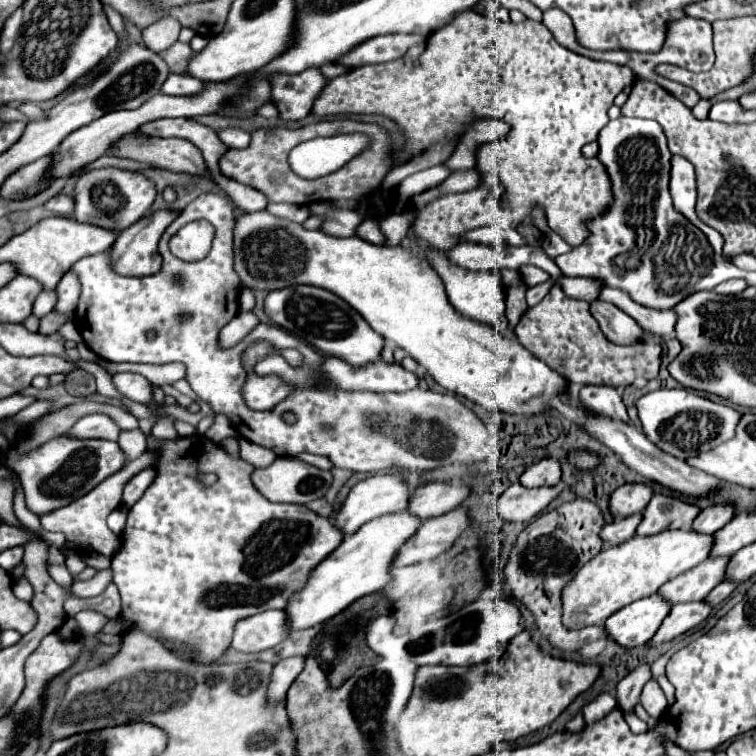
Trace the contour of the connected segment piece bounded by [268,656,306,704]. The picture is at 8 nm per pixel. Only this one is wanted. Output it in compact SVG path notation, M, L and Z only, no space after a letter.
M292 656L274 666L272 682L268 688L268 698L272 704L278 704L280 700L286 698L289 687L304 668L304 660L306 660L304 656Z

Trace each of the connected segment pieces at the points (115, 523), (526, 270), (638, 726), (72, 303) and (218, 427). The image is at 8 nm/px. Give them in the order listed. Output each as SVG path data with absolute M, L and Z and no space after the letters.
M120 506L118 510L114 510L110 516L108 516L108 528L120 536L120 532L124 530L124 524L126 524L126 514L128 514L128 508L126 506Z
M532 265L522 266L519 271L522 278L524 278L524 282L526 282L528 286L540 284L540 282L544 282L544 280L548 280L548 278L550 278L550 274L548 274L548 272L544 272L544 270Z
M628 712L628 714L624 714L624 720L626 720L626 724L630 726L630 730L634 732L634 734L640 734L640 732L646 732L648 730L648 726L646 726L646 722L642 722L634 712Z
M72 272L64 274L64 278L60 280L56 290L58 290L56 310L66 314L66 316L72 316L74 308L78 304L78 296L80 296L80 282L78 282L78 278Z
M216 414L216 420L214 420L214 426L206 432L206 436L214 442L222 442L224 438L228 436L234 436L234 428L230 424L230 420L226 420L224 414Z

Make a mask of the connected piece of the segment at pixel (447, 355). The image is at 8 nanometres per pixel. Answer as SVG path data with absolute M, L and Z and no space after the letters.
M268 210L242 214L234 224L234 270L240 276L244 288L252 290L278 290L294 284L310 284L326 288L346 300L360 316L370 324L382 338L392 340L396 346L406 350L428 374L448 392L464 396L488 410L500 410L510 414L538 414L546 406L546 398L560 396L566 390L562 376L548 364L530 354L518 340L500 336L494 328L460 316L444 294L440 276L414 254L402 246L386 248L364 242L362 238L334 238L322 230L306 230L302 224L286 218L272 216Z

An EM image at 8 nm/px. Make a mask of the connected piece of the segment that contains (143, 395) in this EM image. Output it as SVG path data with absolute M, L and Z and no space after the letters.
M120 373L112 376L117 390L130 400L148 405L153 402L152 385L140 374Z

